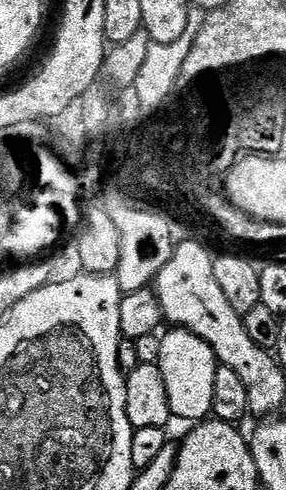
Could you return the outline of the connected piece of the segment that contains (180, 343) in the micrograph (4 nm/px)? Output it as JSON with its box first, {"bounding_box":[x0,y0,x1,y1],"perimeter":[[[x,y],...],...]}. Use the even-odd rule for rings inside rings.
{"bounding_box":[158,328,221,424],"perimeter":[[[182,328],[168,329],[168,334],[161,337],[161,356],[158,360],[159,371],[165,380],[165,392],[169,392],[169,408],[176,419],[184,418],[187,424],[198,424],[211,414],[213,408],[213,379],[217,376],[217,368],[221,365],[215,357],[213,348],[201,336]]]}

